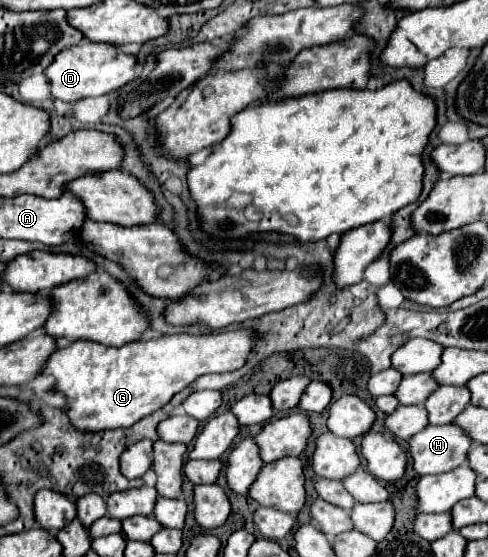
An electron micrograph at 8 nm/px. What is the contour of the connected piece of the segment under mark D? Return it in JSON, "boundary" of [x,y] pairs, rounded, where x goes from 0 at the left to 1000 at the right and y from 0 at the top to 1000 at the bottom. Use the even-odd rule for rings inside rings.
{"boundary":[[[172,70],[164,81],[148,88],[131,88],[123,99],[111,102],[111,110],[98,117],[90,127],[98,149],[102,149],[102,174],[123,178],[131,185],[152,185],[176,174],[201,174],[217,171],[225,163],[238,163],[266,149],[279,131],[279,102],[275,99],[254,99],[238,92],[230,81],[213,77],[184,77]]]}

